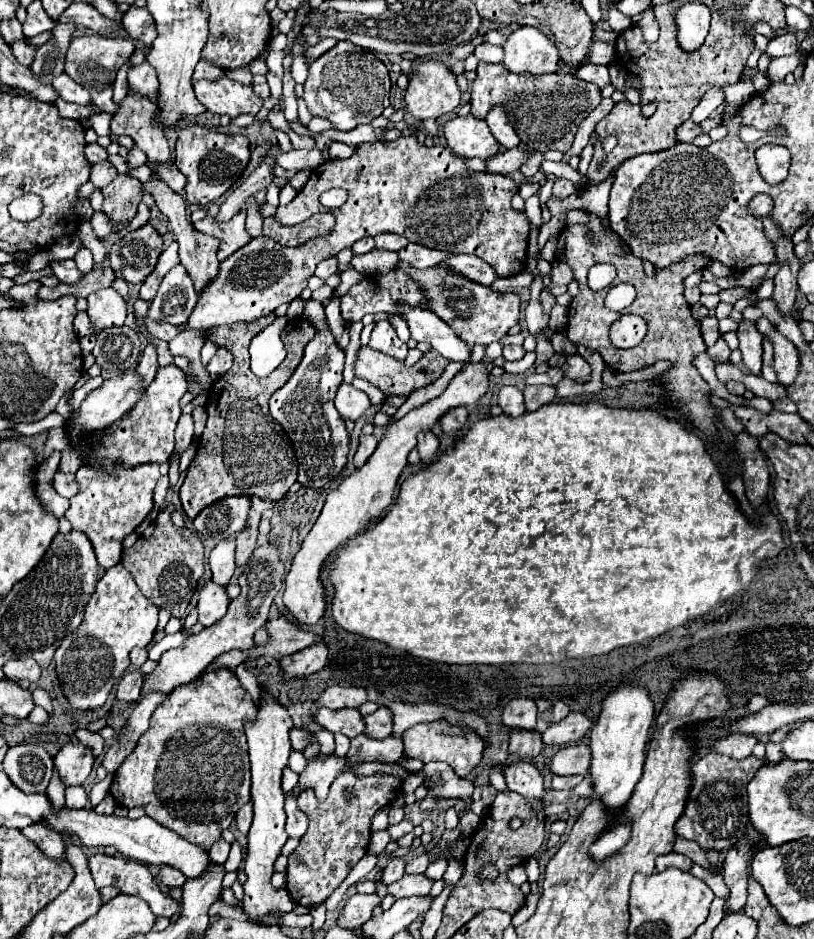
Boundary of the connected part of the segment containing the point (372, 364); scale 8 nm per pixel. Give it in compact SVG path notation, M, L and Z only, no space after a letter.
M360 347L356 363L354 363L354 373L356 377L362 377L370 381L372 385L376 385L386 395L410 395L412 391L436 381L448 363L450 363L448 359L442 359L442 355L438 355L436 351L430 351L430 353L424 353L424 357L416 365L408 367L404 365L404 361L398 361L386 353L374 351L370 347Z

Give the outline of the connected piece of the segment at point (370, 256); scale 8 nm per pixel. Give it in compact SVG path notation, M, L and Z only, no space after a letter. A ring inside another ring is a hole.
M372 249L366 255L354 255L352 267L360 273L366 273L366 275L382 275L382 273L396 269L396 261L398 261L396 253Z

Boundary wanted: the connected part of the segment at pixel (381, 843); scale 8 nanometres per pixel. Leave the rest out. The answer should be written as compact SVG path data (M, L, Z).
M384 829L384 831L376 831L376 833L372 833L372 837L370 837L370 847L368 847L368 851L380 855L380 853L386 849L388 843L390 843L388 829Z

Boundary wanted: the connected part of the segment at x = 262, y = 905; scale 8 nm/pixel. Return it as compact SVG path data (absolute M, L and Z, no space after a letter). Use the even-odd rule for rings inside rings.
M262 689L258 713L254 719L244 721L244 733L248 739L250 749L250 763L252 763L252 805L254 805L254 821L248 831L248 851L244 857L244 871L246 871L246 883L244 887L244 899L242 909L246 915L250 915L252 921L262 923L266 915L270 913L288 913L294 909L294 901L290 899L290 893L286 889L272 887L270 879L274 875L274 863L280 857L280 849L284 847L288 835L284 831L284 791L280 787L282 783L282 771L288 767L288 757L292 753L288 731L292 727L292 719L288 711L276 701L274 695L270 695L266 689Z

